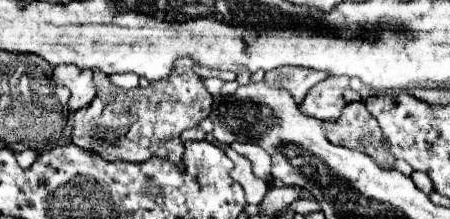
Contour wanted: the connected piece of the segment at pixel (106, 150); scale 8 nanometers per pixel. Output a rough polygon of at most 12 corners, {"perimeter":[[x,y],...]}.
{"perimeter":[[189,58],[148,87],[100,83],[72,141],[106,161],[182,165],[214,97]]}

